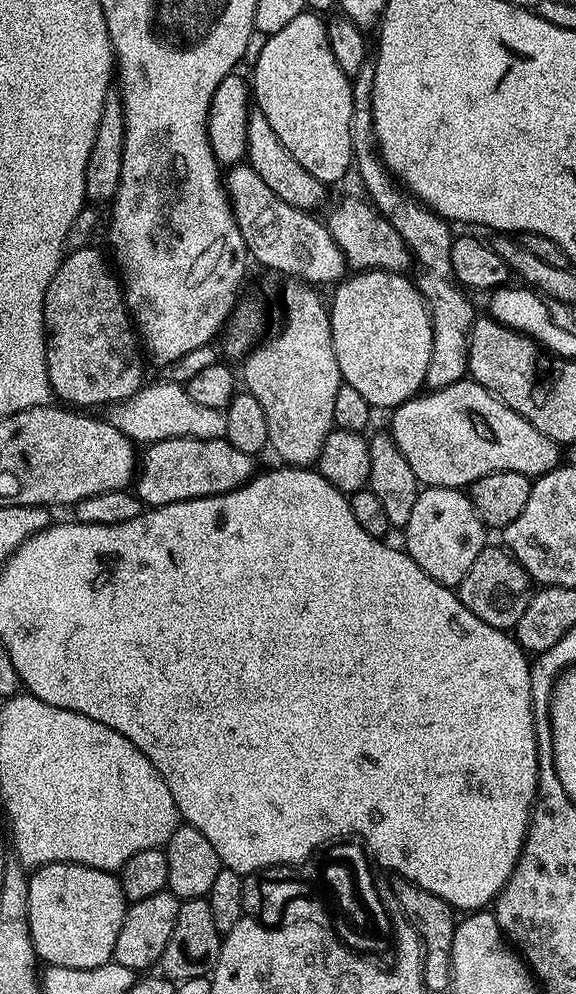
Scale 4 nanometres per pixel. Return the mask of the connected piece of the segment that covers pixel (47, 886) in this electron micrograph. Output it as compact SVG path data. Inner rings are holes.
M44 864L28 878L28 921L30 938L37 957L45 965L77 967L86 971L112 960L114 942L126 911L124 891L113 873L103 872L85 864Z

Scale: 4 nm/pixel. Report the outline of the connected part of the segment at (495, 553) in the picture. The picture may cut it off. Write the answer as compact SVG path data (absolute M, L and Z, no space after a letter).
M485 546L474 558L474 566L462 578L458 586L458 595L461 602L486 626L494 626L505 630L515 629L518 618L526 614L526 606L532 600L534 581L526 574L526 570L513 558L512 553L503 547Z

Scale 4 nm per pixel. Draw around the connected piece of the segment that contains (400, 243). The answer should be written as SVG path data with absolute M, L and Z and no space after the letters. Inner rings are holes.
M348 196L338 201L324 218L328 232L336 245L343 250L347 265L354 270L372 271L382 269L385 272L407 273L414 261L409 248L394 226L381 215L369 201L363 197Z

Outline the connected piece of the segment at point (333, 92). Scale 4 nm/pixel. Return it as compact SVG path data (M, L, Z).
M311 10L300 12L298 18L268 37L250 74L255 107L270 122L270 130L278 134L278 142L314 178L326 186L338 183L354 164L350 142L352 82L334 62L327 23Z

